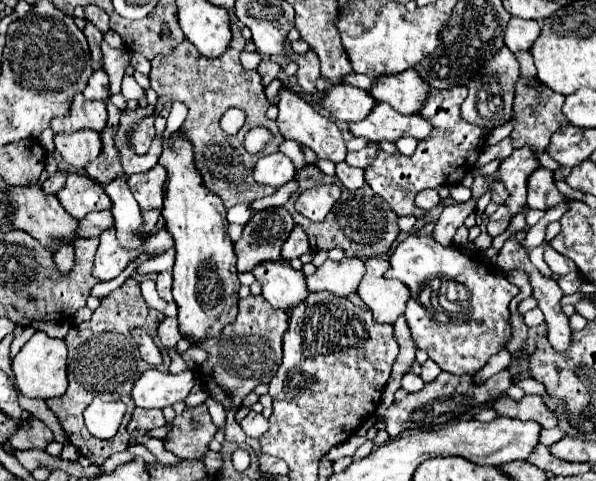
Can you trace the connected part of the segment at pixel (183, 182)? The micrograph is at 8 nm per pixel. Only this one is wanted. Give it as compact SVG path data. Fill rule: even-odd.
M184 131L172 133L164 145L162 155L158 161L168 171L168 183L166 183L166 195L164 195L164 209L162 217L168 227L168 233L172 233L174 249L176 249L176 261L174 261L174 281L172 281L172 295L178 305L178 323L180 333L188 337L190 341L202 341L206 337L220 335L222 327L232 323L236 319L238 311L238 271L236 271L236 255L232 241L226 233L228 221L226 221L226 207L222 205L220 197L216 193L204 189L204 181L194 165L194 153L192 143L184 137Z

